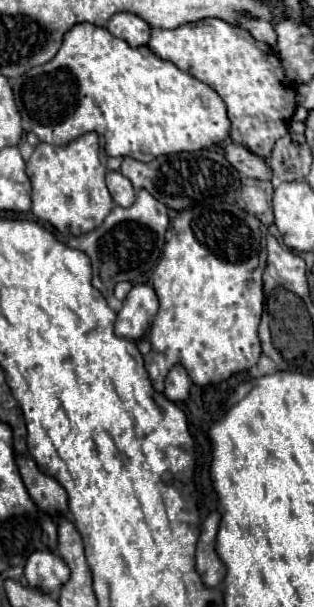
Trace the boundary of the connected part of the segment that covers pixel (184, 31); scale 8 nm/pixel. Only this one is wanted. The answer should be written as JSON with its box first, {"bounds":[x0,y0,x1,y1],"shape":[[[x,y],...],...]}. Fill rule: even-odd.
{"bounds":[148,18,296,158],"shape":[[[204,18],[174,30],[152,30],[148,48],[162,60],[170,60],[180,70],[206,82],[228,108],[230,138],[246,146],[260,158],[268,158],[272,144],[286,136],[290,116],[296,110],[294,84],[284,76],[284,68],[268,44],[252,38],[246,28],[218,18]]]}

